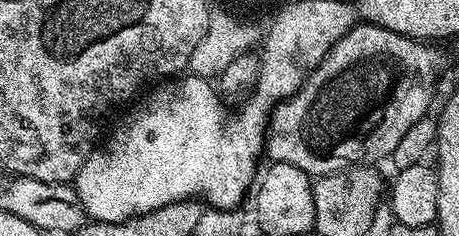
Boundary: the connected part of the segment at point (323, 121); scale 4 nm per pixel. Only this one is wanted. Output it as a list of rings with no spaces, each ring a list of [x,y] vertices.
[[[355,24],[326,53],[322,63],[306,78],[306,83],[270,113],[265,157],[270,157],[271,163],[292,164],[311,176],[331,174],[355,164],[374,164],[377,158],[389,159],[404,132],[408,132],[416,120],[431,113],[430,101],[434,98],[434,81],[438,78],[438,54],[430,46],[433,45],[383,26]]]

